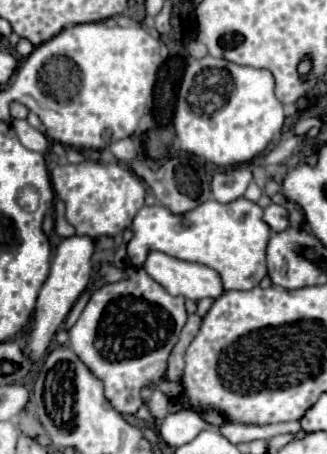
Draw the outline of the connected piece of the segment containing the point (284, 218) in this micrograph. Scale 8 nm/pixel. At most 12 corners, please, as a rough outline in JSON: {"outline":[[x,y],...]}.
{"outline":[[280,204],[264,208],[262,220],[272,232],[288,228],[286,208]]}

